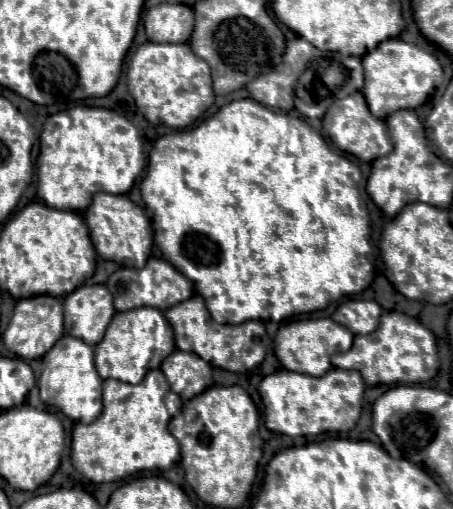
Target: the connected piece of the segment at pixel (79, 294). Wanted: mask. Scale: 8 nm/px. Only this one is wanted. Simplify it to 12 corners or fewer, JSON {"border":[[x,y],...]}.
{"border":[[104,284],[64,298],[66,334],[96,346],[114,312]]}

